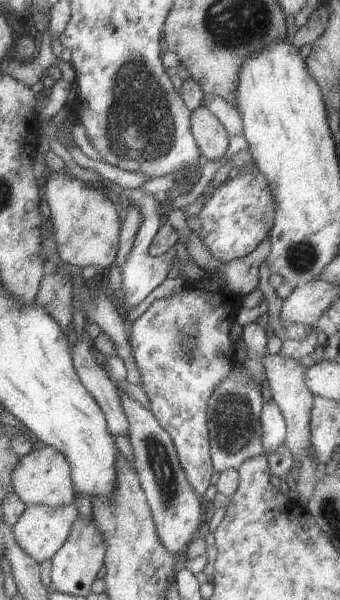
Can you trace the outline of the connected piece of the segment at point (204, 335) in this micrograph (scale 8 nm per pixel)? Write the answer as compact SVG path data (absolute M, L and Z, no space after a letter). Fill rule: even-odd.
M208 271L204 278L195 284L188 283L176 296L153 300L140 317L127 324L129 346L141 379L140 387L149 401L150 413L170 436L190 487L201 497L210 485L213 472L206 427L207 401L213 387L236 365L234 343L228 338L228 331L241 308L241 300L241 295L227 288L224 276Z

